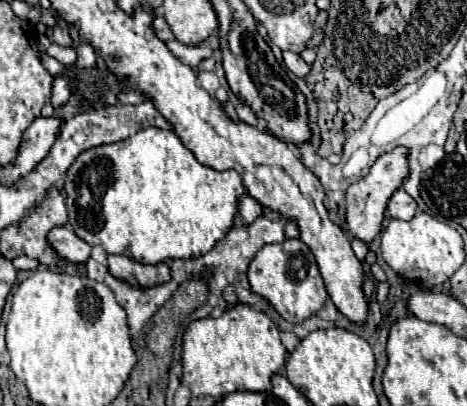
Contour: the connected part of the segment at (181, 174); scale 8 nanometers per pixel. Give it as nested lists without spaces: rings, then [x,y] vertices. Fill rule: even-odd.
[[[145,128],[125,140],[81,152],[67,170],[63,190],[67,194],[69,226],[81,240],[91,246],[101,246],[107,254],[123,254],[141,264],[161,264],[209,252],[229,232],[239,212],[239,196],[247,192],[235,170],[219,172],[203,166],[173,130],[161,128]],[[79,184],[81,190],[87,190],[91,196],[89,202],[81,202],[81,222],[77,206]]]

